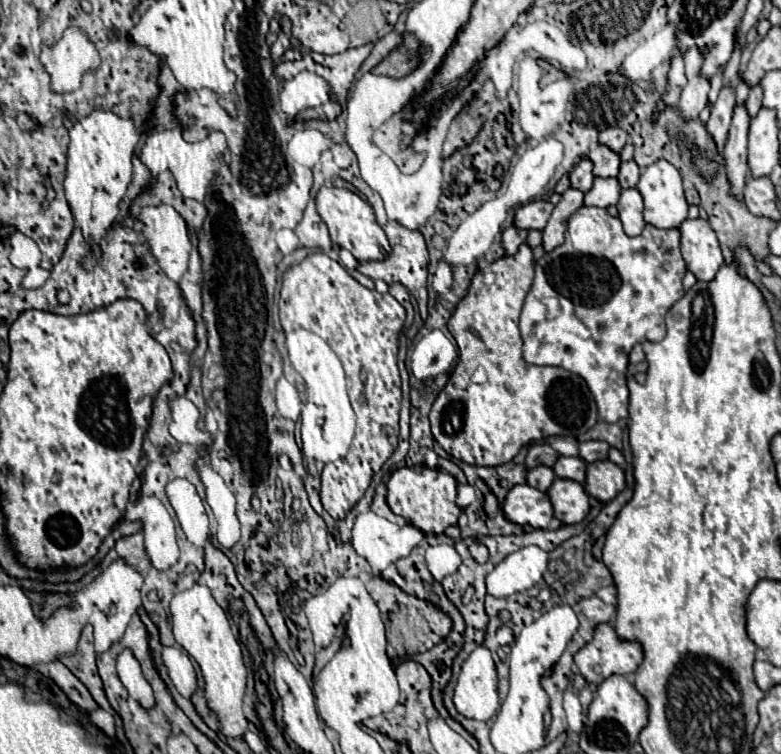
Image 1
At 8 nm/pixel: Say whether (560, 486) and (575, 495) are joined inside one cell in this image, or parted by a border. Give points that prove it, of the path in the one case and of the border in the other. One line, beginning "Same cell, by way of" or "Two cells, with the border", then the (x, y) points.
Same cell, by way of (571, 488)

